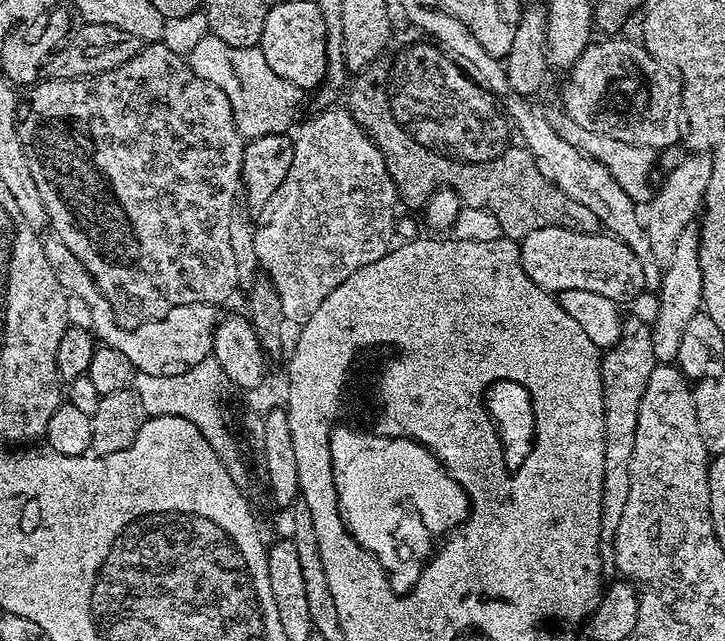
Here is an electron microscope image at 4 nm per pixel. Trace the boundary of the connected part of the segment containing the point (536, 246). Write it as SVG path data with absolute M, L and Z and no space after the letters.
M534 226L534 230L526 230L514 244L518 254L518 262L522 274L534 282L546 294L562 298L566 294L598 294L601 298L610 298L610 302L621 306L627 305L627 300L632 300L644 287L643 274L638 259L626 242L608 231L593 226L586 230L570 230L566 226Z

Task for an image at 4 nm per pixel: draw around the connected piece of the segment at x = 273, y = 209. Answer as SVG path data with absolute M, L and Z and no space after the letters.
M347 107L328 108L298 128L292 140L294 158L290 162L290 170L286 170L282 186L278 186L278 190L270 194L266 206L259 209L257 216L260 217L256 224L254 220L252 228L259 271L272 281L285 318L307 318L324 301L326 294L350 278L354 270L370 266L370 262L378 262L378 258L390 251L394 244L394 225L388 221L388 215L398 204L396 184L386 170L378 146L358 126Z

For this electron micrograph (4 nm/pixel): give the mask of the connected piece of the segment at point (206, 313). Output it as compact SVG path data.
M45 239L43 245L46 262L50 262L50 270L54 270L54 278L58 278L60 289L68 296L86 302L86 310L90 310L92 319L91 331L107 347L126 354L126 358L137 373L180 375L197 366L198 362L211 357L212 335L218 319L217 305L194 302L186 306L174 306L174 310L170 310L159 320L147 320L146 323L135 325L129 330L116 319L116 311L112 309L110 302L106 302L102 290L94 282L92 275L82 266L82 262L78 262L78 258L74 258L74 254L70 254L70 250L61 240Z

